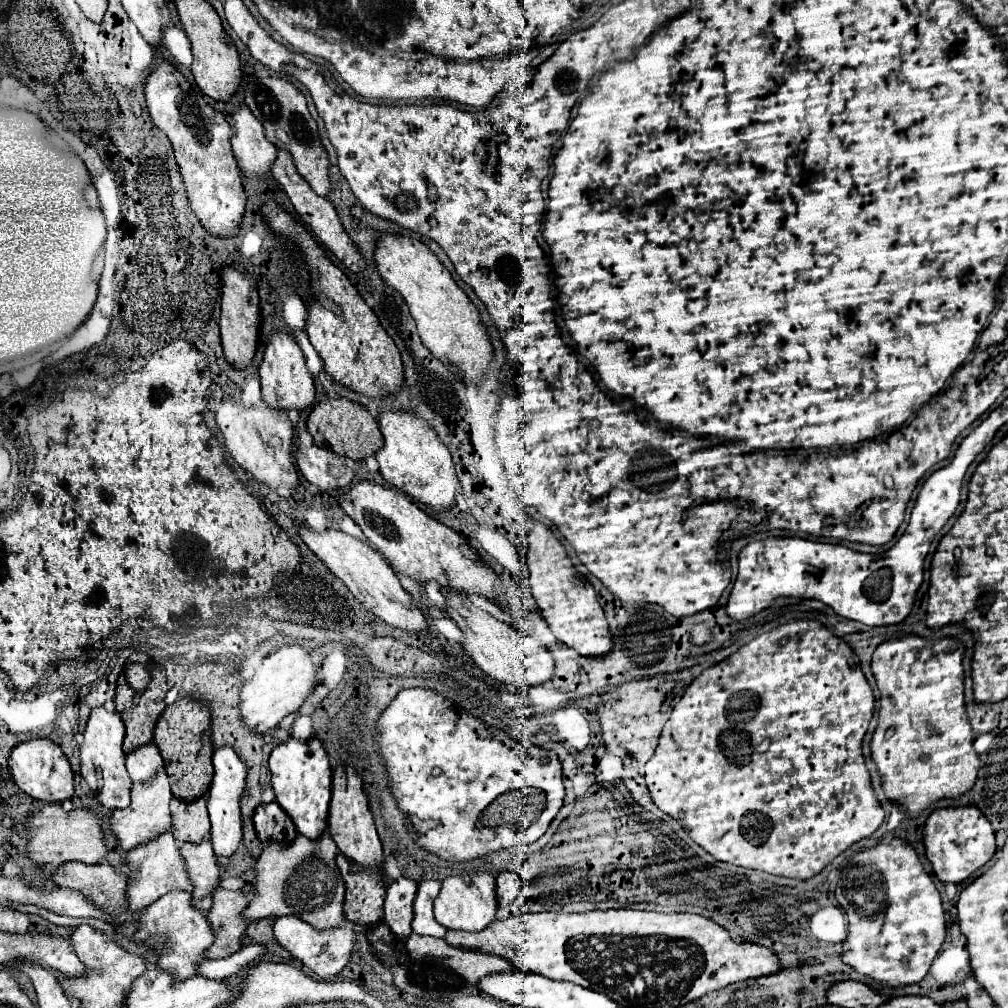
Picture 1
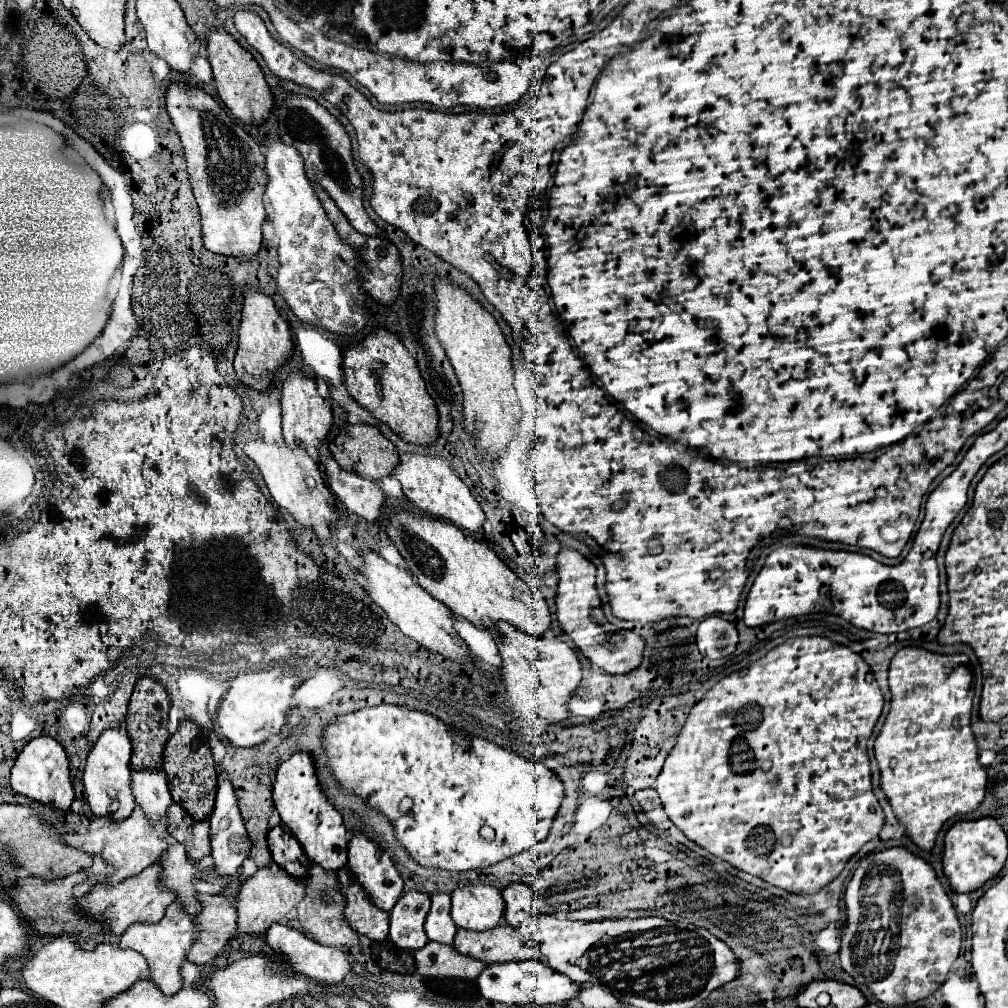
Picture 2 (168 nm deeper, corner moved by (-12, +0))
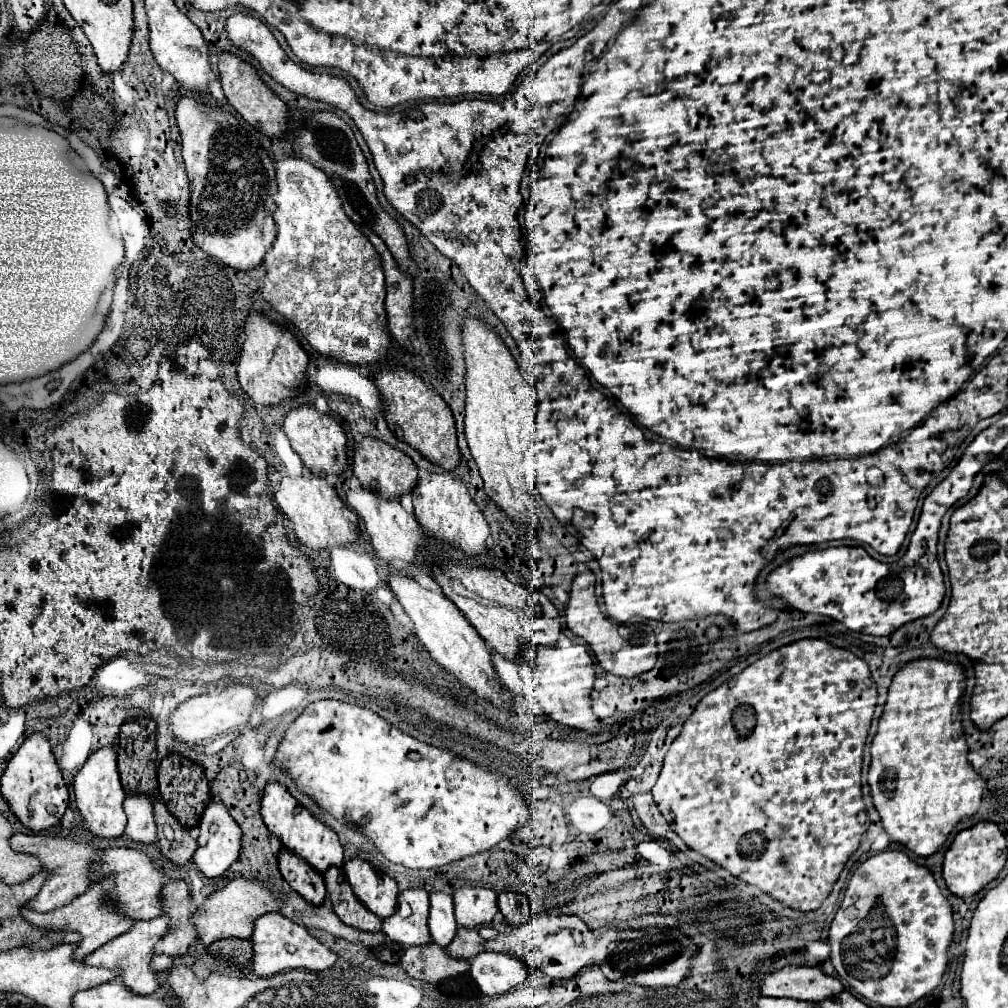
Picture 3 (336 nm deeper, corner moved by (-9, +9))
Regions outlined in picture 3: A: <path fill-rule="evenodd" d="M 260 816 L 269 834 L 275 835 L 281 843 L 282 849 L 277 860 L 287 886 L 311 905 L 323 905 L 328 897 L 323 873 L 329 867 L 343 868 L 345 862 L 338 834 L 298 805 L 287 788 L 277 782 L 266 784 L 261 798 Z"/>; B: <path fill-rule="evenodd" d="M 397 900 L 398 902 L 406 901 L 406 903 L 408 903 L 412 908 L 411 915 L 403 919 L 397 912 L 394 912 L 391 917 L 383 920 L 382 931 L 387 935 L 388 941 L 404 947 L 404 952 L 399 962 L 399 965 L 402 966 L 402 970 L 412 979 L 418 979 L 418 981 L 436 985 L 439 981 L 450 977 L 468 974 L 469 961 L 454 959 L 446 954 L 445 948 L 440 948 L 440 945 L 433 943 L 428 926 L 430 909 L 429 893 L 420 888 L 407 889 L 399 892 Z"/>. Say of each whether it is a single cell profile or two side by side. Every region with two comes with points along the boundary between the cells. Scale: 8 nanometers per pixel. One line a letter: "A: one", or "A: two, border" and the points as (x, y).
A: two, border (282, 848), (291, 851), (295, 855), (297, 854), (322, 874)
B: two, border (432, 942), (425, 945), (407, 945), (404, 947)

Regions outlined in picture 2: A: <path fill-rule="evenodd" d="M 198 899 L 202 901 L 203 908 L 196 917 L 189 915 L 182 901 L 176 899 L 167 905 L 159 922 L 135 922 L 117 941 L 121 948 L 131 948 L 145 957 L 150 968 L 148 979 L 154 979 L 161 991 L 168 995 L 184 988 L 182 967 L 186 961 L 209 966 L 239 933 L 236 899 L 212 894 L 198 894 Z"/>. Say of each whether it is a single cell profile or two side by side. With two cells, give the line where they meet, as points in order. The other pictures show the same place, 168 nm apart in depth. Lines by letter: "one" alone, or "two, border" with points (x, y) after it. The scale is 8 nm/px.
A: two, border (195, 917), (198, 936), (188, 951), (187, 960)

